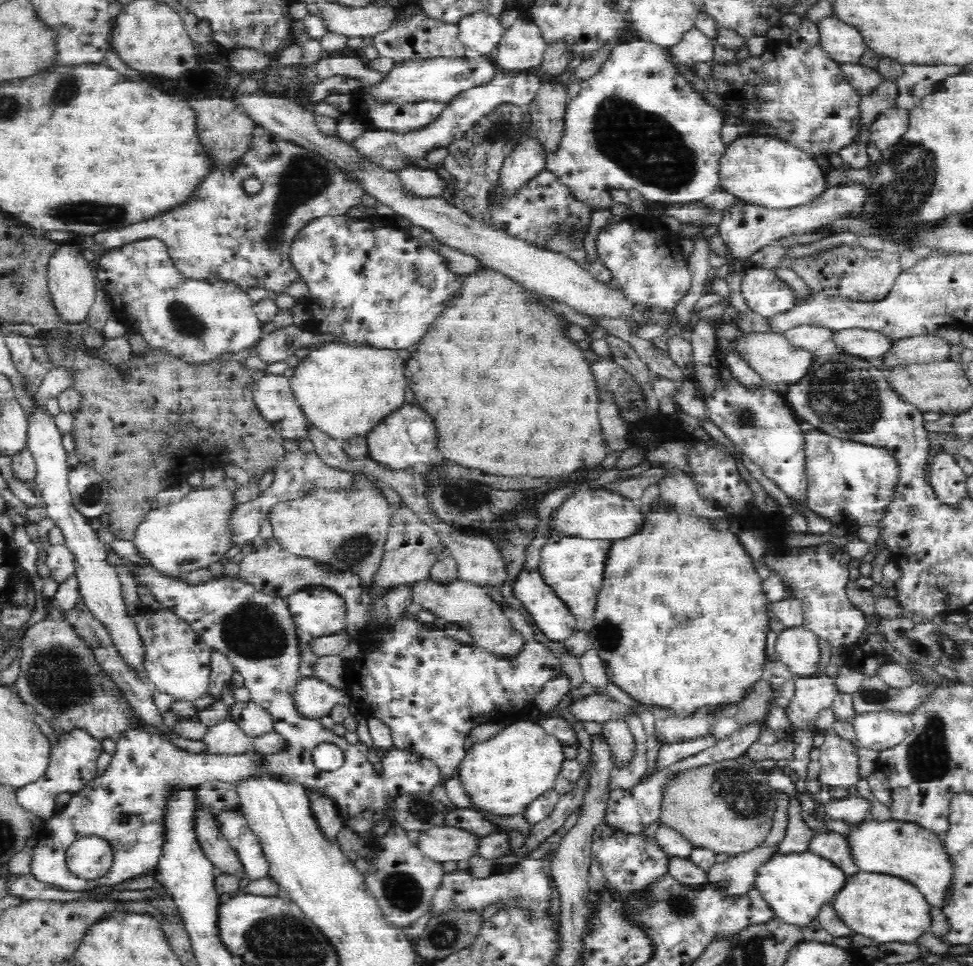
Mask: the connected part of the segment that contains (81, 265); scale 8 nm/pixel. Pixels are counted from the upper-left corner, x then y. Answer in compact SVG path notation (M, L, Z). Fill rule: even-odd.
M70 243L58 244L50 254L47 264L47 285L56 311L64 320L83 323L87 318L89 307L94 301L95 270L82 255L78 245Z

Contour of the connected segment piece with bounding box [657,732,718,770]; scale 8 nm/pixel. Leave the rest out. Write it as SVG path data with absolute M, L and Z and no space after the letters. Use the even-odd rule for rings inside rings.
M712 732L706 736L696 736L690 740L682 742L673 742L672 744L661 743L657 756L657 768L667 768L679 760L703 753L706 749L712 748L718 744L716 736Z

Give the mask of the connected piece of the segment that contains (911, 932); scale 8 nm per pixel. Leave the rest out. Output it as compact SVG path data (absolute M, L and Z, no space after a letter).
M860 871L848 880L843 890L832 900L832 905L852 933L863 934L877 945L916 942L922 934L931 932L931 904L915 884L898 876Z

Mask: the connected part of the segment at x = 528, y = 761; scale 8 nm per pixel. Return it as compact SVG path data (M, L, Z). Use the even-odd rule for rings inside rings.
M524 718L504 725L489 740L469 744L458 770L462 785L474 802L472 808L500 816L522 814L532 800L554 788L566 760L564 746L544 726Z

